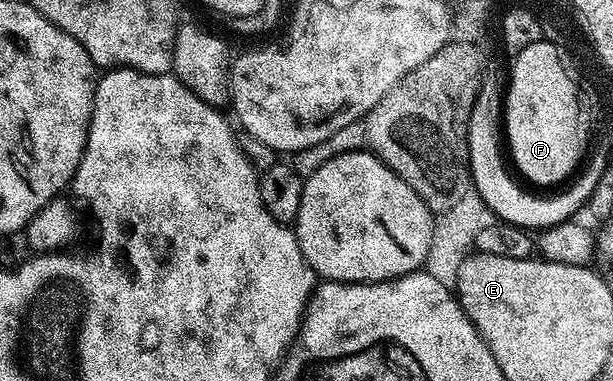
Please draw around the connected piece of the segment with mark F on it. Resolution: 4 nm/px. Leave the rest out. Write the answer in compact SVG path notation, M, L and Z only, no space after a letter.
M539 41L531 43L531 47L523 47L523 51L519 51L511 61L511 66L513 74L509 77L509 85L507 81L503 105L505 101L505 133L509 136L513 161L527 180L537 185L560 186L578 168L577 156L583 151L576 139L576 117L579 112L577 89L564 70L561 52L549 41Z

